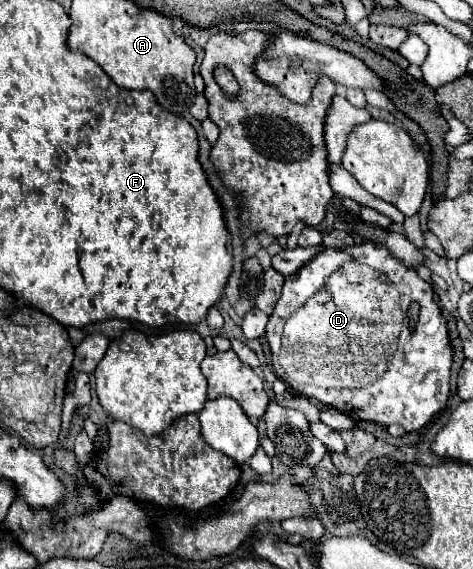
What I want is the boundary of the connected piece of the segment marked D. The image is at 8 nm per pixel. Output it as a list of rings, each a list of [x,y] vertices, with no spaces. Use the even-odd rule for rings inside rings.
[[[365,242],[359,246],[349,246],[349,250],[343,252],[349,254],[353,260],[345,262],[337,272],[335,272],[335,250],[325,248],[311,262],[307,262],[297,274],[285,278],[281,298],[275,306],[275,312],[269,316],[265,332],[267,342],[271,346],[273,370],[297,394],[333,406],[353,420],[369,420],[383,426],[399,424],[407,432],[417,432],[447,406],[449,374],[453,368],[453,348],[449,342],[447,320],[443,318],[439,306],[433,300],[433,288],[425,280],[421,280],[415,270],[405,268],[379,244]],[[373,374],[385,376],[381,376],[381,380],[373,380]]]

